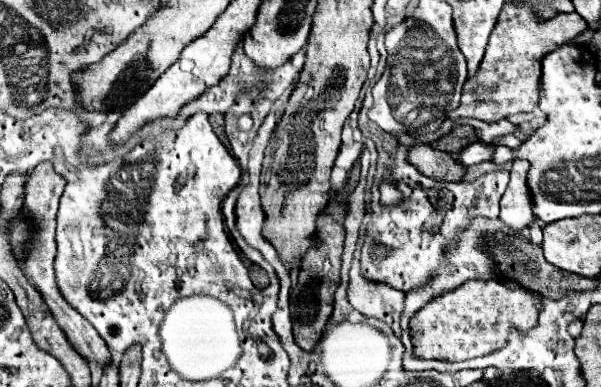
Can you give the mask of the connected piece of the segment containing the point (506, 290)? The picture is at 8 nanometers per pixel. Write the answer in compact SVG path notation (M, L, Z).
M472 281L430 301L410 321L416 357L436 357L446 361L464 361L504 347L508 327L526 331L536 325L538 303L522 287L508 287L496 281Z

